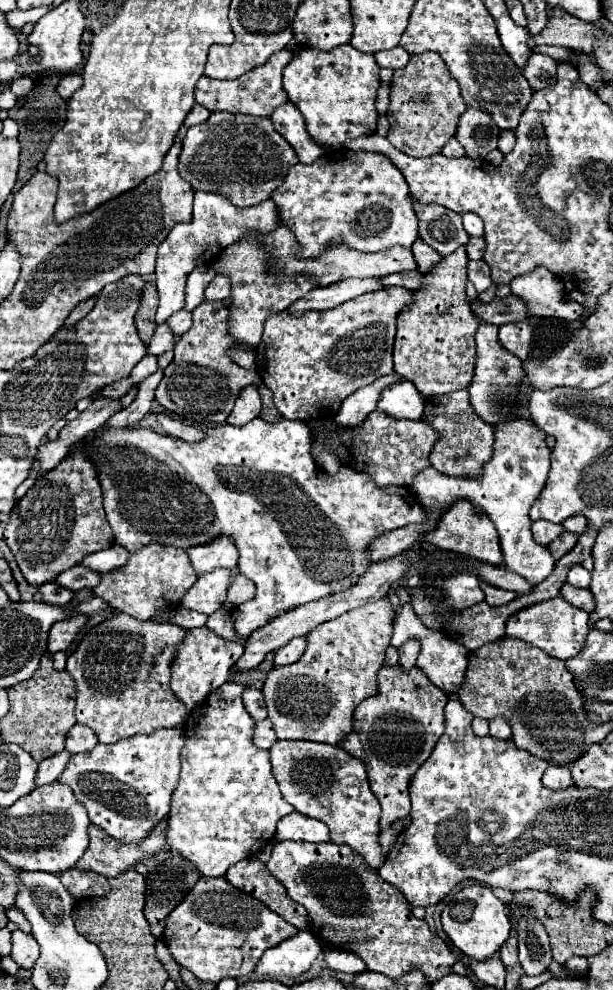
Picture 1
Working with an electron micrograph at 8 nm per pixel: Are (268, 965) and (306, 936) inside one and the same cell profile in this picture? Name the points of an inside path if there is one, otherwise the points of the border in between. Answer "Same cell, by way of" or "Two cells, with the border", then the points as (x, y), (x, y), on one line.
Same cell, by way of (286, 949)

